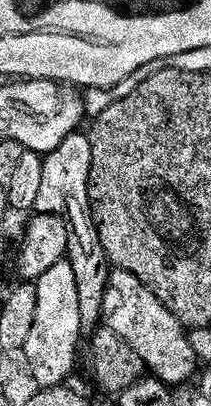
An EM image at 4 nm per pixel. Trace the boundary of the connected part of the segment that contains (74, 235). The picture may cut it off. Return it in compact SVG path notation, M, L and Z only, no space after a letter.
M81 131L67 135L67 139L63 139L55 151L44 154L43 180L39 187L39 199L35 199L35 210L37 213L62 217L69 228L67 260L75 271L75 284L79 286L79 319L82 330L92 335L102 324L103 295L107 295L111 266L93 221L93 209L89 206L90 179L91 143L88 136Z

